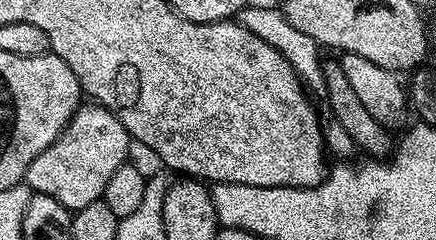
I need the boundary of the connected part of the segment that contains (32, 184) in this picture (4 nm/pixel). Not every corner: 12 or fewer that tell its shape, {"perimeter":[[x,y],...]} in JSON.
{"perimeter":[[80,104],[25,184],[72,211],[102,198],[133,138]]}

